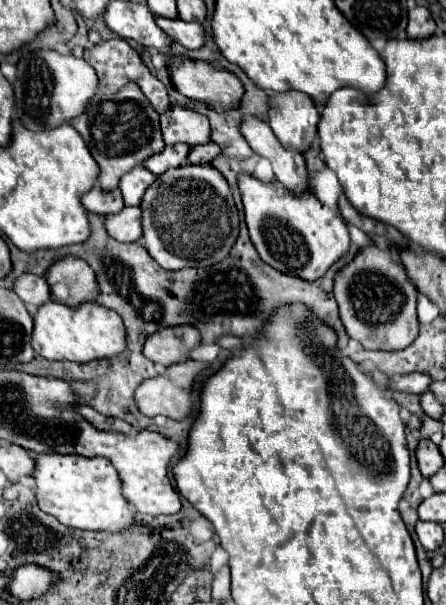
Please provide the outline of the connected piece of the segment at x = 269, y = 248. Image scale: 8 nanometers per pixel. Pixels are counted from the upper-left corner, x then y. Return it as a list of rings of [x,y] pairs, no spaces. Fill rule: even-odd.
[[[240,173],[238,187],[250,239],[262,261],[274,269],[300,279],[316,281],[348,251],[350,235],[344,219],[320,203],[312,191],[304,193],[304,197],[296,197],[294,193],[278,195],[276,183],[258,181],[248,173]]]

